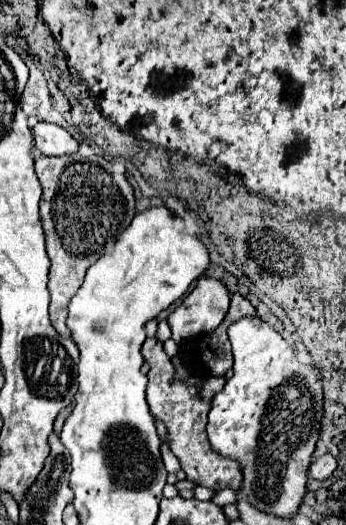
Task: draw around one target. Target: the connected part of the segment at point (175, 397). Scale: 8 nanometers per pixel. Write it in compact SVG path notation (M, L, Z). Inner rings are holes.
M145 339L143 347L141 347L143 359L151 365L149 371L149 383L147 383L147 403L149 409L155 417L159 417L165 425L167 425L167 435L169 435L169 447L175 453L175 457L181 463L181 469L187 473L187 479L209 487L213 491L231 487L231 489L239 489L241 487L241 469L235 461L217 455L207 439L205 433L205 425L207 425L207 413L209 413L209 405L211 399L217 391L221 391L225 379L223 377L209 377L207 383L203 385L203 389L187 389L183 383L175 383L175 369L171 365L171 359L165 355L161 341L153 339Z

